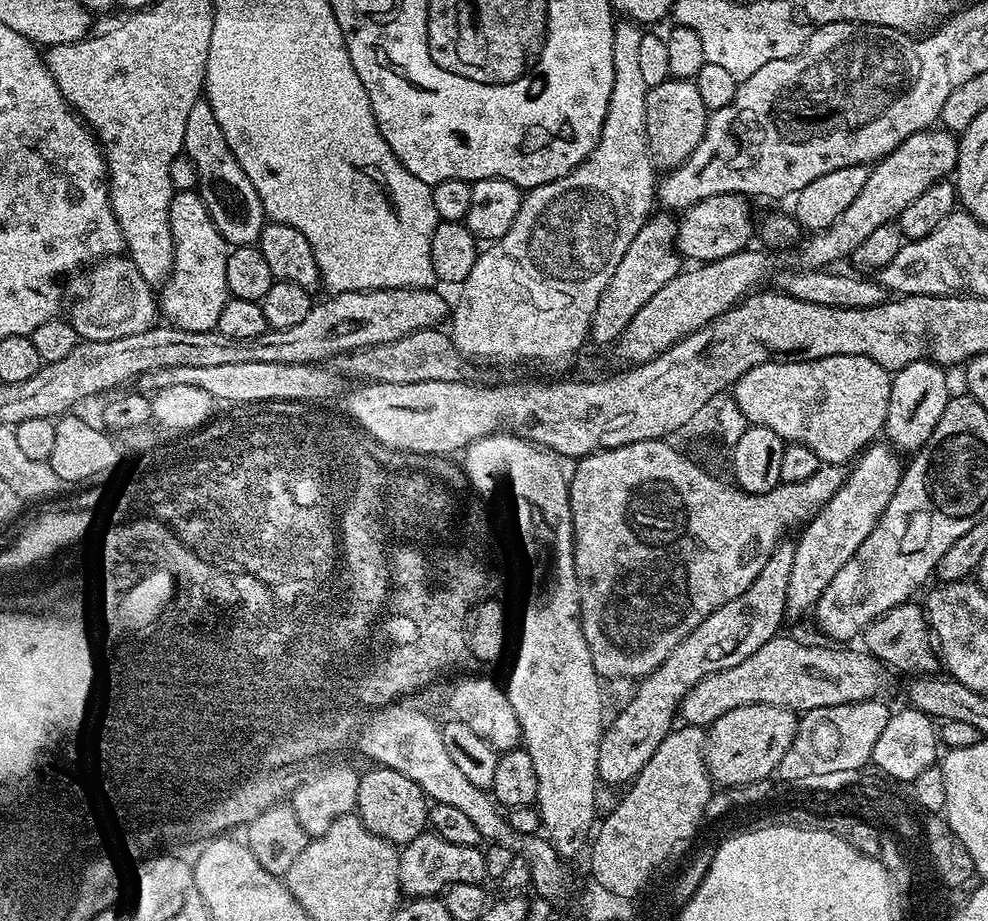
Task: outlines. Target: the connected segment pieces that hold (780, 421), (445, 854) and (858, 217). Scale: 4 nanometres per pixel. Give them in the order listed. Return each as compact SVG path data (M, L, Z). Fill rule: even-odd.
M870 358L784 360L759 364L738 377L734 399L749 425L769 427L785 442L804 444L823 463L847 465L883 433L891 385L890 373Z
M425 830L399 849L398 878L405 897L433 896L443 893L451 884L480 884L486 877L486 862L479 847L447 841L435 830Z
M925 130L910 134L906 142L902 142L890 154L875 161L871 165L862 190L830 226L820 231L805 235L798 245L800 252L799 267L804 270L824 270L835 260L847 261L852 252L866 241L878 226L893 223L922 194L934 186L934 182L951 177L956 170L956 159L960 145L957 137L947 130Z

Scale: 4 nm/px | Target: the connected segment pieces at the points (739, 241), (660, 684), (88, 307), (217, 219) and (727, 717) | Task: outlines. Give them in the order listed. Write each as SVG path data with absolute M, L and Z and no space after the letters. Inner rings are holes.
M737 192L730 194L714 194L710 198L702 198L694 206L690 206L679 217L676 226L676 250L681 257L688 262L707 262L709 260L721 260L735 252L743 252L749 247L748 239L754 236L754 216L748 209L749 201Z
M785 538L779 541L774 554L770 554L770 562L766 562L766 566L762 566L762 574L758 574L758 578L754 578L754 582L750 582L750 586L746 586L746 590L742 590L742 594L738 594L738 598L734 598L730 602L726 602L726 606L714 610L714 614L710 614L710 618L706 618L706 622L702 622L702 626L698 626L690 634L686 634L686 638L682 638L682 642L678 642L678 646L674 646L674 650L668 655L666 662L662 662L662 666L658 666L658 670L654 670L649 676L645 676L639 681L640 689L633 694L632 701L613 720L611 717L607 721L604 737L600 740L598 780L601 785L621 784L624 786L635 780L642 770L642 766L646 766L646 762L650 762L654 750L658 750L658 746L662 746L662 742L668 737L668 733L673 731L678 720L680 704L686 698L689 690L710 674L730 670L730 666L738 666L738 662L750 658L750 654L754 654L754 650L758 650L758 646L766 646L766 642L770 642L778 635L781 631L780 623L784 624L786 620L784 610L786 590L789 585L790 570L793 569L795 548L795 539Z
M127 255L105 256L95 261L87 272L88 285L85 286L84 293L73 302L72 316L70 315L70 322L80 335L81 341L110 342L114 338L130 338L130 334L142 334L142 330L156 327L158 323L157 293L153 285L148 284L145 278L142 278L138 267L134 266L134 262L129 260Z
M207 99L196 100L194 106L190 106L190 114L186 118L183 155L188 156L196 167L196 188L225 242L230 246L255 245L266 223L264 207L250 178L246 178L230 146L226 146L222 126L218 126L218 118L214 118L214 110L210 110Z
M769 704L726 710L726 714L715 720L706 732L704 758L708 761L708 775L725 788L771 777L779 769L782 754L786 754L786 750L790 750L790 742L794 742L797 723L797 713Z

